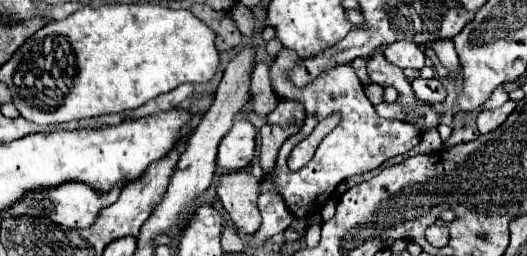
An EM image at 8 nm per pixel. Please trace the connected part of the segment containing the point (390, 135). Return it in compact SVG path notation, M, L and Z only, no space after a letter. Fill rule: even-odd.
M282 49L278 53L278 57L274 59L272 69L270 69L270 79L272 79L274 93L278 97L284 97L284 99L300 101L304 105L304 111L306 111L306 121L304 121L300 133L286 139L284 145L280 147L276 165L274 165L272 173L264 175L264 181L260 183L260 191L274 189L284 199L288 211L294 217L310 217L318 209L318 205L322 205L334 193L334 189L338 187L340 181L344 181L344 179L348 179L352 175L358 175L358 173L372 171L372 169L380 167L390 157L408 153L412 147L416 147L420 143L422 135L410 123L378 117L378 113L372 107L370 99L364 95L364 87L358 81L352 65L334 67L332 71L326 71L322 77L318 77L308 87L298 89L286 77L286 73L290 69L294 69L298 63L300 63L300 57L294 51L284 51ZM332 113L340 113L342 123L330 135L326 135L320 141L320 147L316 149L312 161L306 167L302 167L300 171L290 171L286 167L286 159L288 159L290 151L302 139L306 139L324 117L328 117Z

